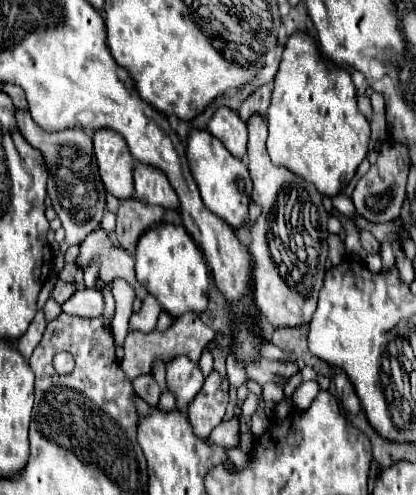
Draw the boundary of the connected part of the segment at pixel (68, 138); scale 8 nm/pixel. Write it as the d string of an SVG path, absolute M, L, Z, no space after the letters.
M16 109L16 121L18 121L18 129L24 135L24 139L34 149L38 149L46 161L48 197L62 221L62 227L66 229L64 247L70 247L72 243L80 245L88 233L92 233L94 229L100 227L100 219L102 219L104 207L106 207L106 199L104 199L106 193L104 193L104 185L100 181L90 135L78 127L62 129L62 131L54 131L54 133L42 131L42 127L36 125L32 121L32 117L22 109Z

